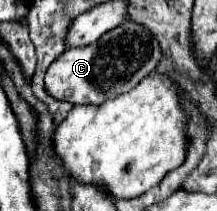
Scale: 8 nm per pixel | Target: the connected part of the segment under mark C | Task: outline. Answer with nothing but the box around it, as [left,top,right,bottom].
[46,21,162,105]

